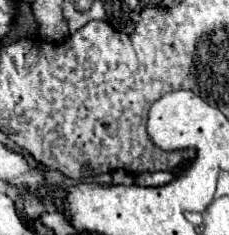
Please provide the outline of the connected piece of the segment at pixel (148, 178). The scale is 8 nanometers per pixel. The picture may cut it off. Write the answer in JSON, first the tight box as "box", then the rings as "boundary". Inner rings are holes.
{"box":[135,172,173,186],"boundary":[[[153,172],[153,174],[139,174],[135,176],[137,186],[163,186],[173,180],[171,172]]]}

